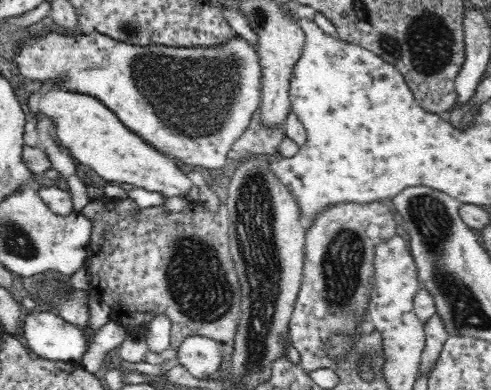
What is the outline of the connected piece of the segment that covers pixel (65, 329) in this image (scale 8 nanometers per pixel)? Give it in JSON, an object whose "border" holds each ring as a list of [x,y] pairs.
{"border":[[[27,312],[22,317],[22,338],[30,353],[48,361],[70,361],[79,363],[88,350],[87,340],[92,339],[96,331],[86,328],[84,332],[68,324],[60,315],[43,312]]]}

